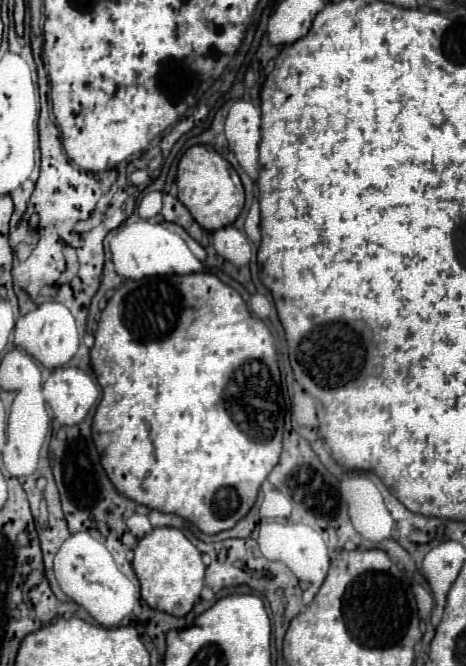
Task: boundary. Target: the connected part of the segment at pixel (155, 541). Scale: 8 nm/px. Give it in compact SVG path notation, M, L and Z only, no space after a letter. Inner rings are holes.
M154 528L150 534L138 540L132 566L140 580L142 600L150 608L172 616L186 616L200 600L206 566L200 550L178 528Z

